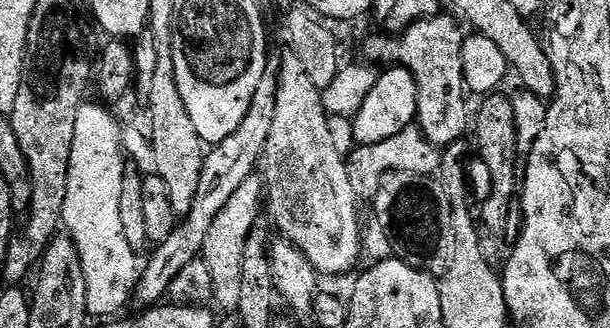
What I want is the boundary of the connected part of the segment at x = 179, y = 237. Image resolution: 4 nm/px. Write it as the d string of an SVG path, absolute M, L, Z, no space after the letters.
M269 54L266 61L266 73L262 73L262 81L258 81L258 90L254 93L254 101L250 101L250 109L246 109L246 117L242 117L242 125L230 133L222 142L215 144L205 154L202 175L198 177L198 193L194 193L194 201L190 205L190 213L183 216L182 222L173 231L172 236L155 248L152 260L143 264L139 272L134 299L144 305L156 305L167 296L170 281L190 265L203 252L204 234L214 223L214 217L222 211L222 205L230 201L234 189L246 181L257 170L264 154L264 146L270 137L270 125L274 125L274 105L278 97L278 81L280 75L281 56Z

